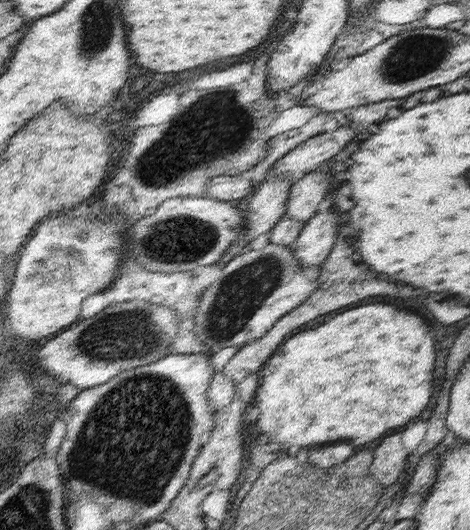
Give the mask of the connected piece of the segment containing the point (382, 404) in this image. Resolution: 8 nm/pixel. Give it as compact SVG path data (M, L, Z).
M366 304L366 306L358 306L354 310L346 310L342 314L336 314L334 318L330 318L326 324L314 328L314 330L306 330L296 334L294 338L286 340L280 345L265 362L260 372L259 387L256 394L256 408L258 408L258 417L255 420L259 434L268 434L267 445L270 448L278 450L278 452L297 451L300 448L309 449L316 448L318 444L326 444L326 442L336 442L336 440L350 440L353 446L364 446L368 442L374 442L378 438L384 437L384 432L388 430L398 430L406 428L408 422L419 419L420 414L426 410L432 398L432 374L434 374L434 366L436 366L436 350L434 350L434 330L424 322L424 318L420 318L418 314L410 314L406 310L396 310L390 304Z

